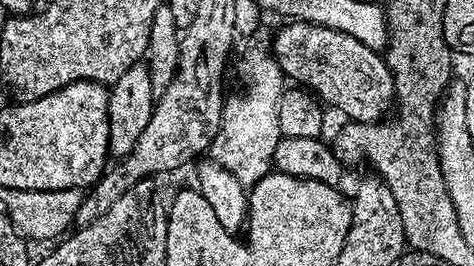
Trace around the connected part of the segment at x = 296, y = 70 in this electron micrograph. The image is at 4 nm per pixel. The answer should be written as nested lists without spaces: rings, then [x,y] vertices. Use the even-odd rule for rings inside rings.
[[[289,20],[285,27],[273,38],[271,53],[281,65],[281,72],[286,79],[295,81],[304,89],[312,92],[326,107],[338,106],[349,122],[380,122],[385,114],[394,109],[397,89],[393,83],[393,74],[378,51],[367,48],[355,36],[347,36],[347,32],[321,26],[318,22]]]

